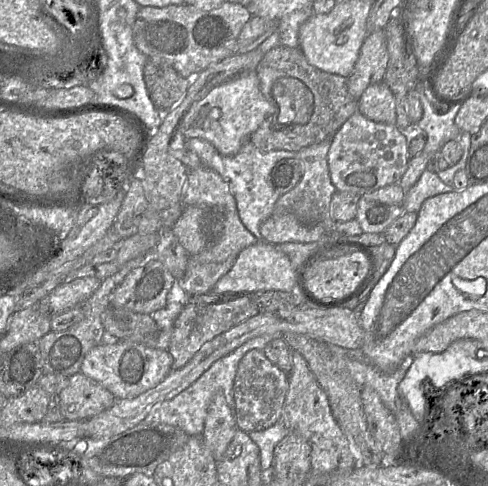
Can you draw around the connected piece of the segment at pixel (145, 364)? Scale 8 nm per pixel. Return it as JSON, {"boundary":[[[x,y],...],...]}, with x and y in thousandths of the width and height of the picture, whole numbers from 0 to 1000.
{"boundary":[[[244,700],[230,708],[195,712],[174,733],[164,765],[205,788],[236,821],[279,817],[330,788],[352,761],[352,735],[340,718],[303,714],[264,700]]]}

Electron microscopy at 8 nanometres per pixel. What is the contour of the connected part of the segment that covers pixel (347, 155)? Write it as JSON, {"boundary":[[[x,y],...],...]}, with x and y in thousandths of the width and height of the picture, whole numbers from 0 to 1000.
{"boundary":[[[725,230],[680,282],[670,331],[676,364],[693,393],[744,403],[777,387],[816,379],[840,329],[838,276],[809,257],[777,253]]]}

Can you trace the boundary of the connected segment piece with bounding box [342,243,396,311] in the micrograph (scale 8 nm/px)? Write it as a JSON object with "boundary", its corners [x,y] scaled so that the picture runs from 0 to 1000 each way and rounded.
{"boundary":[[[787,500],[775,506],[760,506],[768,531],[768,549],[758,562],[750,578],[740,586],[740,601],[734,609],[725,611],[701,632],[717,638],[734,634],[736,623],[746,623],[754,613],[760,597],[797,551],[811,521],[811,506]]]}

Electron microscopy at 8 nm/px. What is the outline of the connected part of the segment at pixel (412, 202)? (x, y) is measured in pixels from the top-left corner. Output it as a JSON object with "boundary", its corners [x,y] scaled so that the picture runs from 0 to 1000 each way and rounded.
{"boundary":[[[871,350],[852,379],[828,397],[828,432],[836,438],[855,438],[877,407],[924,393],[930,393],[924,381],[912,379],[895,356]]]}

